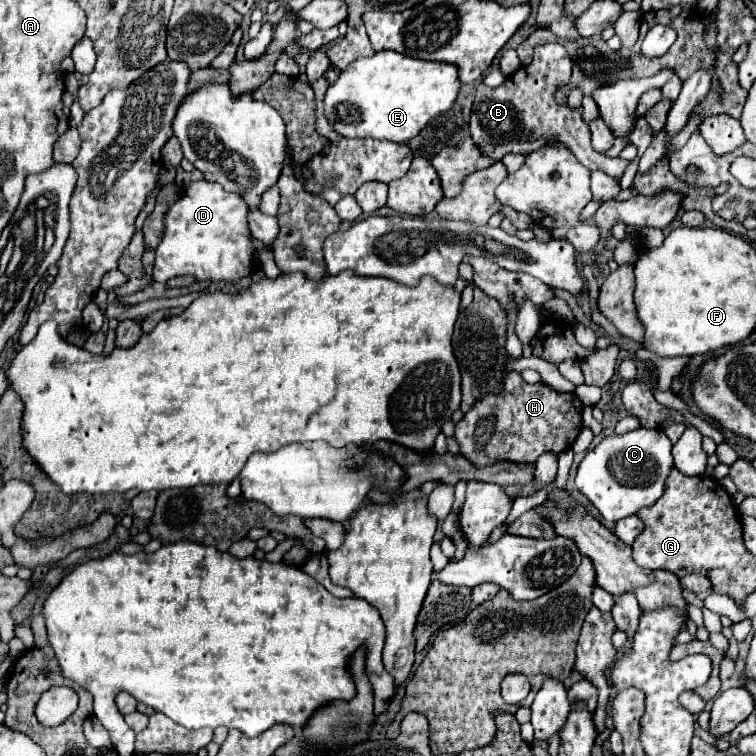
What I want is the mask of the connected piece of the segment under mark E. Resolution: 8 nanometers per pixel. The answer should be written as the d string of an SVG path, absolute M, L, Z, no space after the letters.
M380 51L346 67L324 97L330 125L344 137L374 137L406 143L416 137L436 115L448 111L460 91L454 65L440 61L418 61L402 53Z

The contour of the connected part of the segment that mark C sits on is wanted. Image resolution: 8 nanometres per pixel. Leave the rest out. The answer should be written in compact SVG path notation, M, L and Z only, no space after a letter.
M636 429L624 435L604 437L580 461L574 483L582 495L600 511L606 521L638 513L638 509L652 505L664 489L668 471L672 469L672 443L662 429Z

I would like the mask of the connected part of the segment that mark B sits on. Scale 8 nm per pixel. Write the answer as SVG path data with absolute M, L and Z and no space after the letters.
M546 43L536 47L532 63L520 67L514 75L506 79L504 85L496 89L478 85L470 115L470 133L474 143L482 149L482 153L500 161L510 151L532 153L542 145L542 141L558 139L590 171L600 169L606 175L620 179L632 161L596 153L590 147L590 129L582 121L582 109L572 111L568 105L558 105L554 101L554 91L570 79L570 71L572 71L572 61L566 49L560 43Z

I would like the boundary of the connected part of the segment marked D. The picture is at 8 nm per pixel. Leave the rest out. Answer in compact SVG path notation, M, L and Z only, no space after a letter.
M202 179L186 185L164 213L162 239L154 249L154 279L166 283L174 277L192 275L198 281L238 285L240 279L252 275L256 247L248 227L248 211L250 207L238 193L226 193L218 183Z

